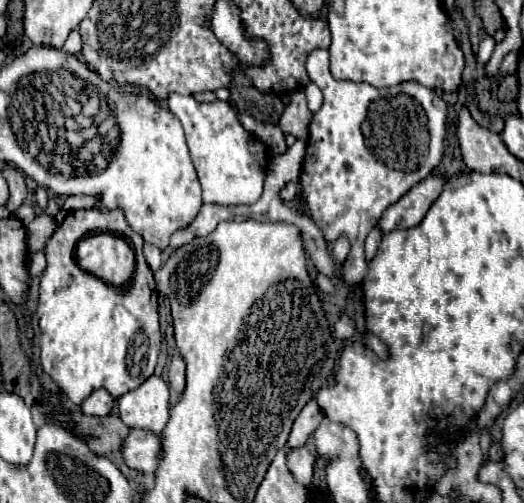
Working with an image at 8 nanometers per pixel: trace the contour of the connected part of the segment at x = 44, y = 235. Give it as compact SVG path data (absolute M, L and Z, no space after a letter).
M38 215L28 227L26 227L26 243L28 243L28 253L36 253L44 249L46 241L50 239L54 231L54 217L50 215Z

